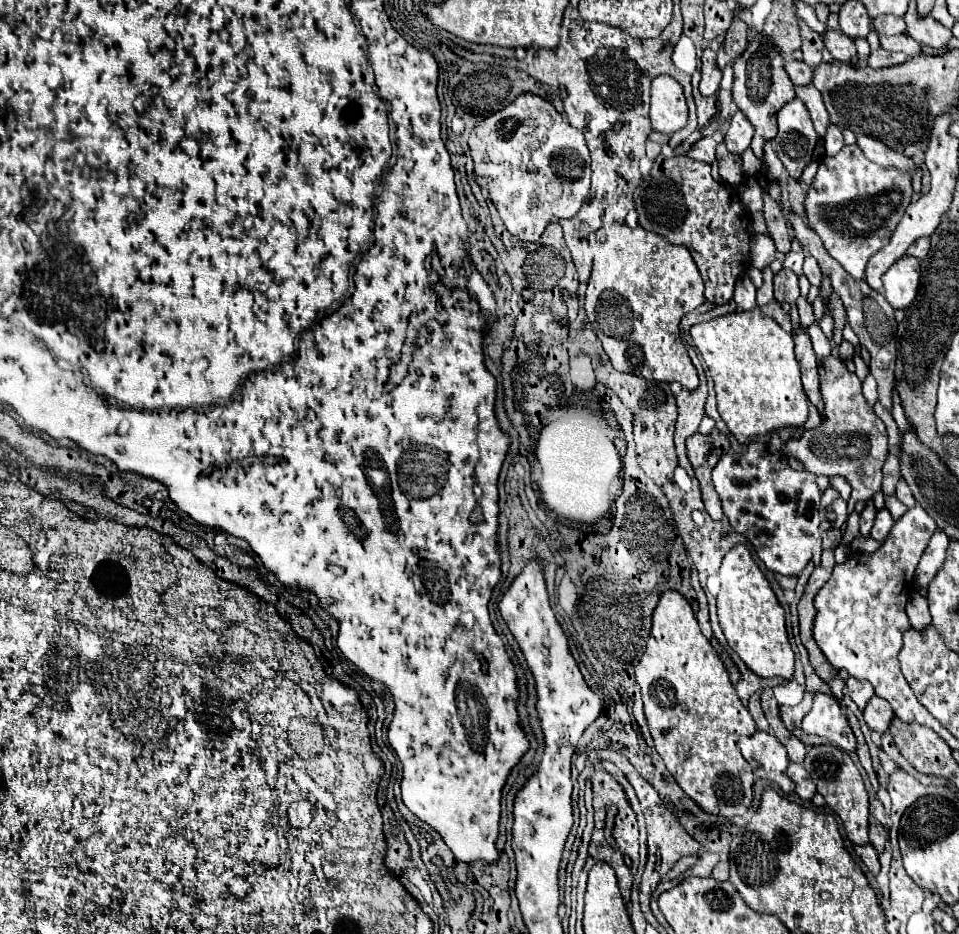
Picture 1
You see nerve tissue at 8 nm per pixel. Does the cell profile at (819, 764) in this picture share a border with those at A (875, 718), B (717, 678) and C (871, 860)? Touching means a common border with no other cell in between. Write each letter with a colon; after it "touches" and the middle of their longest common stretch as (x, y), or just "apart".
A: apart
B: apart
C: touches (861, 845)

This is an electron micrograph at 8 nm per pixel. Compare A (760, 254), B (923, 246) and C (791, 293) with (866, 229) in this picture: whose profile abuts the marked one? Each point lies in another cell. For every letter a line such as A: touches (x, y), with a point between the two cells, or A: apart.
A: apart
B: apart
C: apart

